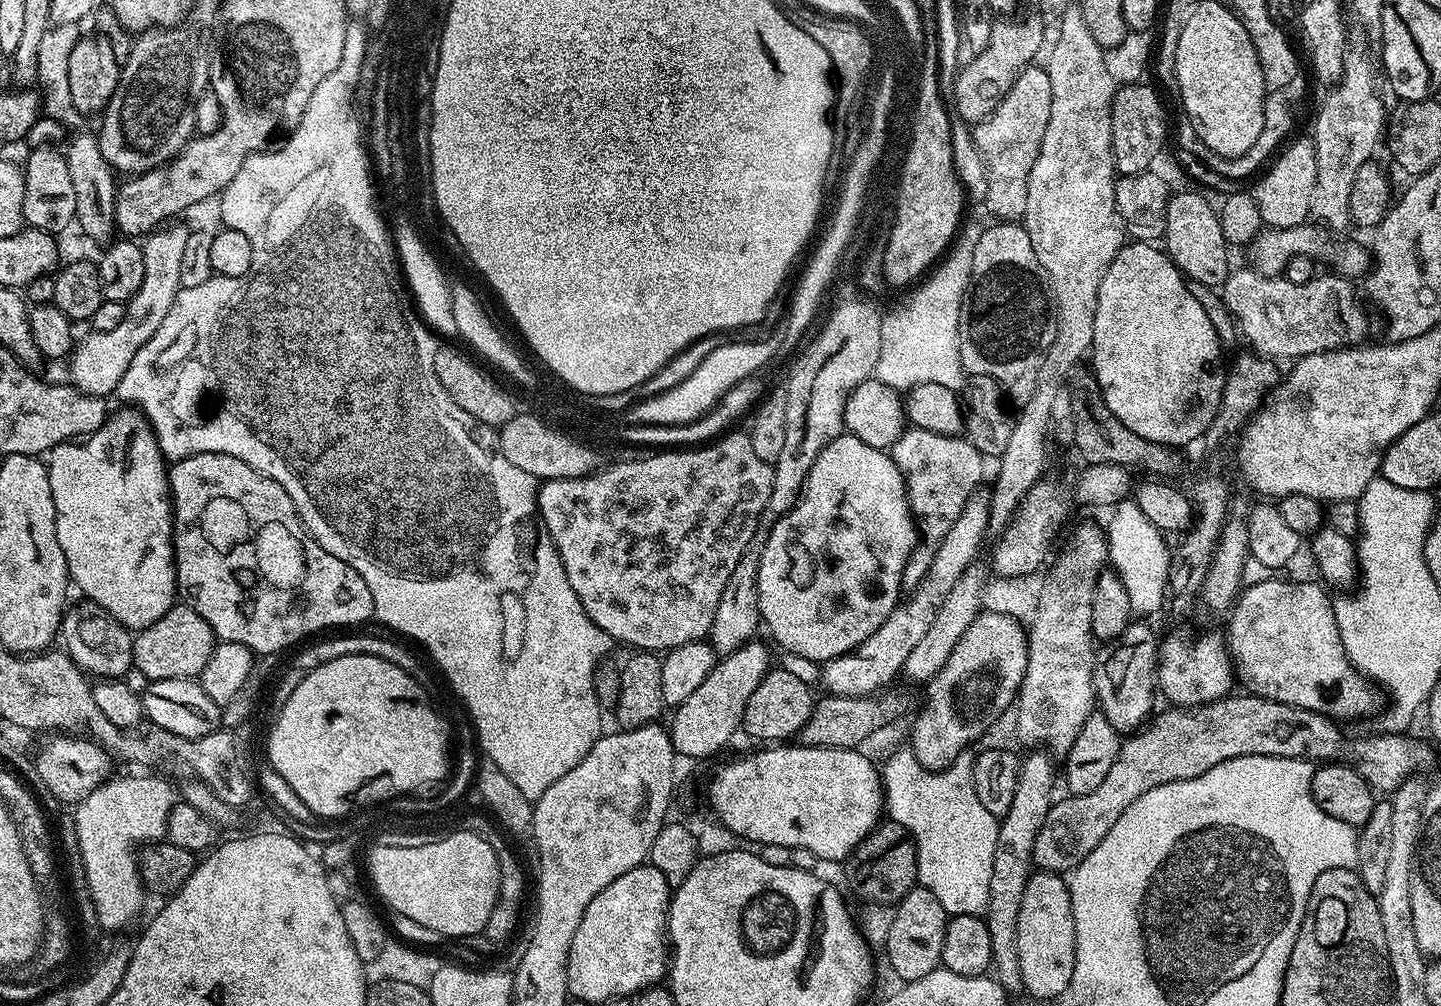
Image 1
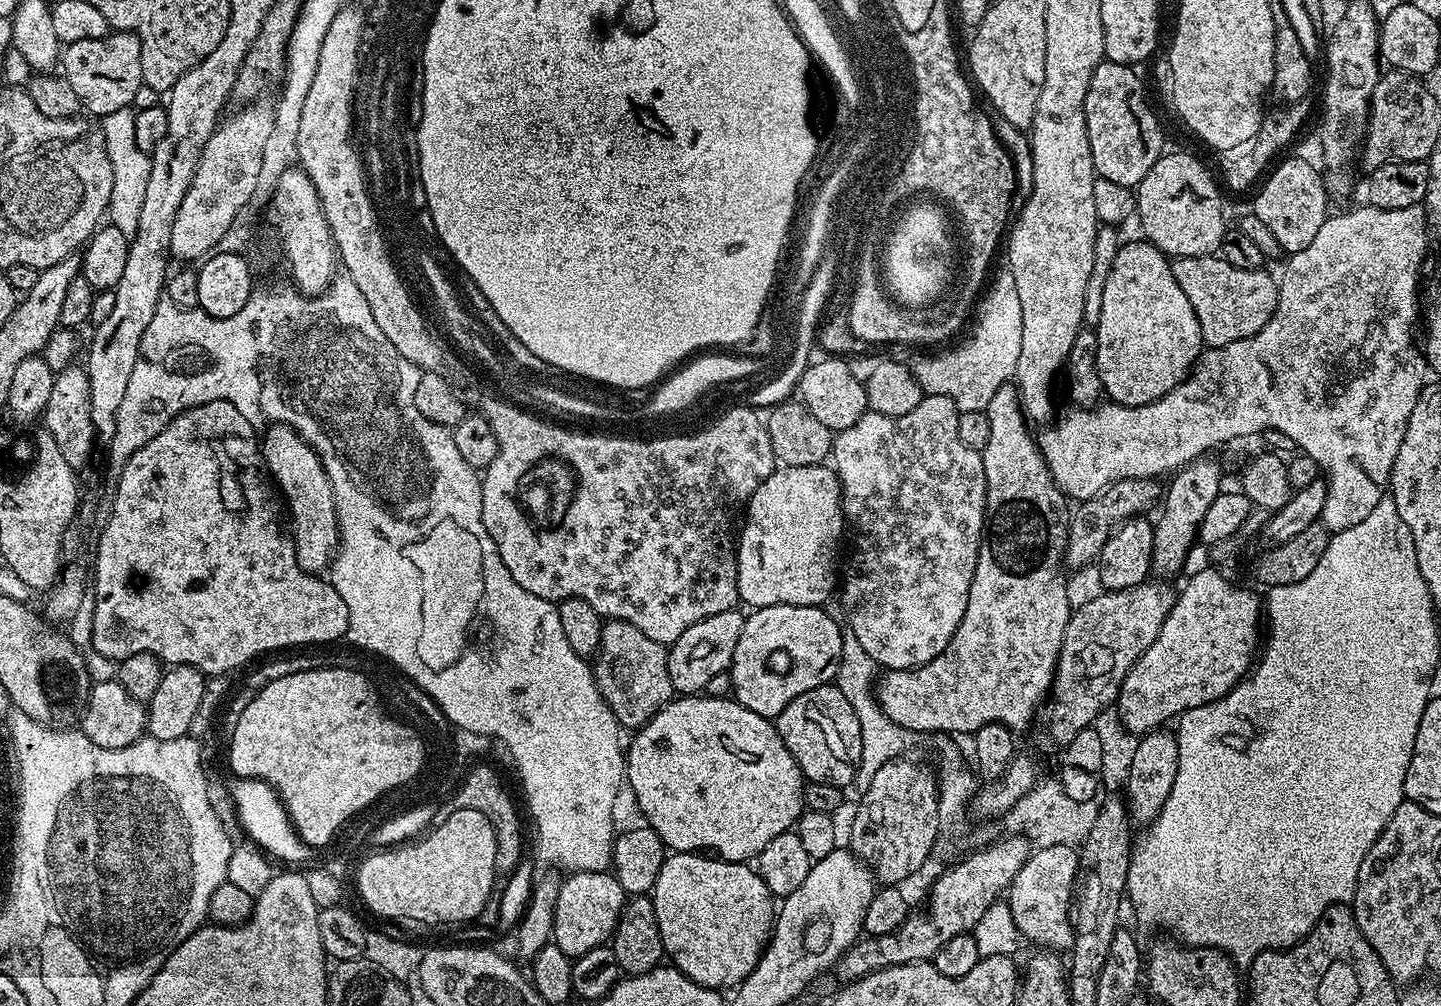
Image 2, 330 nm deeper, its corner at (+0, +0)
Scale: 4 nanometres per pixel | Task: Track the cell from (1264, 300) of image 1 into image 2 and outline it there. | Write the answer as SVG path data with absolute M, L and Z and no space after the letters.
M1177 256L1171 261L1172 273L1182 286L1182 294L1194 308L1201 341L1208 348L1221 348L1230 342L1250 338L1270 322L1278 302L1278 280L1264 268L1238 270L1230 262L1210 256Z

